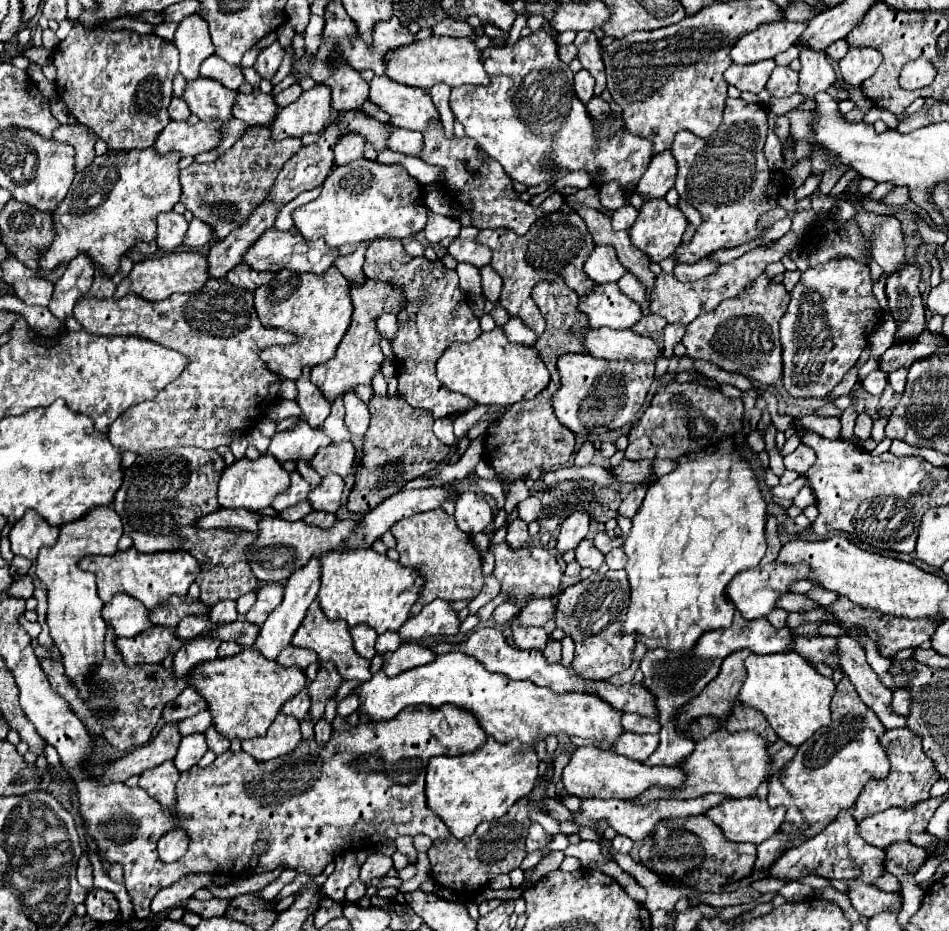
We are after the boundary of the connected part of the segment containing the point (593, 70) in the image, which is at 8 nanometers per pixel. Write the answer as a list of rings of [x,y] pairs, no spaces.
[[[580,32],[574,44],[578,48],[578,60],[582,62],[584,70],[588,70],[596,80],[594,96],[602,96],[602,92],[606,90],[606,74],[604,74],[604,64],[602,64],[602,46],[598,44],[596,34],[592,38],[590,32]]]

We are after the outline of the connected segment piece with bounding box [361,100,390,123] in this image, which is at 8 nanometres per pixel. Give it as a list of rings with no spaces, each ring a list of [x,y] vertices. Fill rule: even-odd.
[[[368,100],[366,102],[364,102],[361,109],[367,115],[376,118],[377,120],[379,120],[382,123],[388,123],[390,120],[390,116],[388,116],[388,114],[386,114],[385,112],[380,110],[380,108],[378,108],[378,106],[372,104]]]

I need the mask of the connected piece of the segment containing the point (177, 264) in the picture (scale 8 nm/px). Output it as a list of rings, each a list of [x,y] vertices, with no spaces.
[[[172,252],[172,254],[160,254],[154,258],[146,258],[144,262],[134,264],[130,276],[122,280],[118,286],[114,300],[120,300],[128,294],[136,294],[144,300],[156,302],[156,300],[166,300],[174,292],[196,292],[202,288],[202,282],[206,282],[206,258],[198,252]]]

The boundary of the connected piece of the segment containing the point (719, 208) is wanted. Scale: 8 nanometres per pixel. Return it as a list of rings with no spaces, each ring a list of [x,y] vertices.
[[[728,98],[726,100],[724,120],[722,120],[718,132],[714,132],[714,136],[710,136],[710,140],[702,140],[686,130],[678,132],[678,136],[674,138],[674,144],[670,148],[672,156],[678,162],[678,174],[676,174],[674,188],[680,194],[680,198],[686,200],[688,204],[692,204],[702,216],[702,224],[696,228],[696,234],[692,236],[692,240],[682,242],[674,250],[674,256],[680,264],[694,264],[694,262],[710,256],[712,252],[716,252],[720,248],[736,248],[748,240],[754,240],[762,232],[756,226],[758,218],[762,214],[766,214],[770,208],[778,206],[778,198],[786,190],[784,174],[778,170],[770,170],[766,164],[764,152],[762,152],[766,136],[768,136],[766,110],[760,104],[750,104],[750,102],[744,102],[742,98]]]

